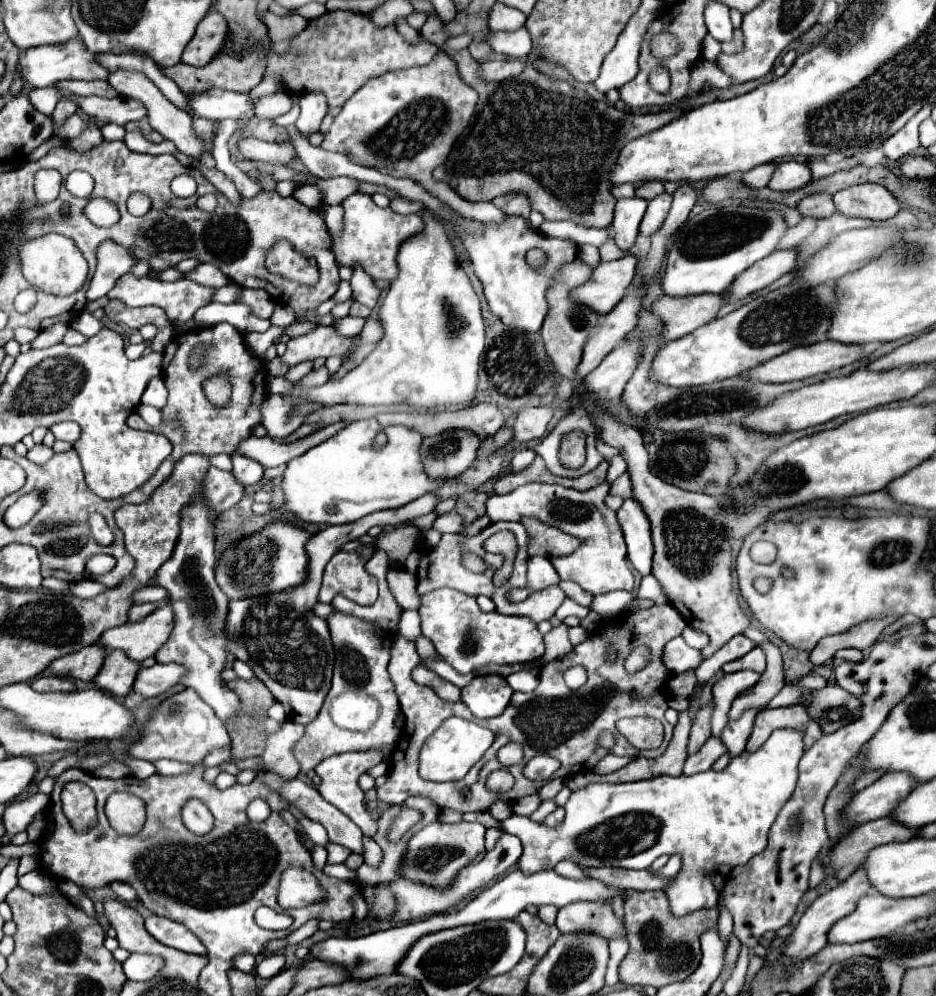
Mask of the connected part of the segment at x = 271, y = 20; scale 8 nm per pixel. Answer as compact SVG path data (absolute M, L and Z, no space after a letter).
M271 11L263 13L263 21L269 27L269 35L273 39L273 47L279 53L285 53L289 49L289 39L293 35L299 35L301 29L307 27L307 19L301 15L275 15Z

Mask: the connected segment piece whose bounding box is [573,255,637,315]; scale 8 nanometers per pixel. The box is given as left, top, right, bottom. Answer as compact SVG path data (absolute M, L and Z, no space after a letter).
M625 255L623 259L609 261L609 263L599 263L593 269L591 279L573 289L573 297L589 305L593 311L605 315L609 313L625 295L627 287L631 285L637 269L637 257L635 255Z

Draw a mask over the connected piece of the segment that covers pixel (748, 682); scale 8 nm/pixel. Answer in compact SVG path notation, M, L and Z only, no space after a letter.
M737 671L737 673L731 673L731 675L723 675L717 679L717 683L713 685L713 703L715 703L715 709L713 709L713 717L711 717L711 733L715 737L721 735L723 727L727 725L729 717L729 709L731 709L731 701L751 689L757 681L759 681L759 673L755 671Z

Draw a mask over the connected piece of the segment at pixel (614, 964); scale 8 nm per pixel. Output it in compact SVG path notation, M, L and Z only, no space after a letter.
M616 938L609 942L610 962L608 962L606 977L610 978L610 974L618 974L618 967L629 950L629 942L627 938Z

